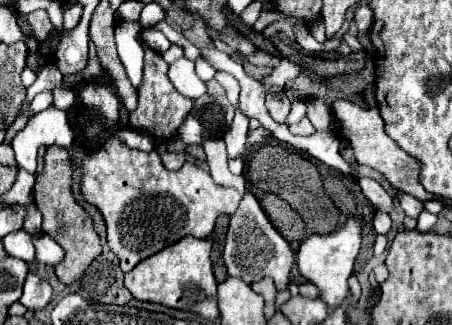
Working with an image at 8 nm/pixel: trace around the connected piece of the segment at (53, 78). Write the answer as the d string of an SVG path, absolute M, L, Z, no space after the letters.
M54 63L46 65L46 67L38 73L38 79L27 89L25 100L20 107L20 115L22 115L24 107L30 103L40 91L44 91L44 89L56 89L56 87L60 87L60 85L62 85L62 73L60 73L60 69L58 69Z

